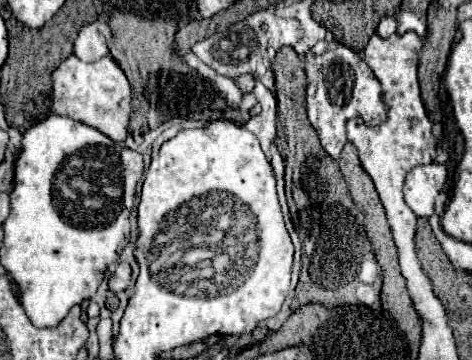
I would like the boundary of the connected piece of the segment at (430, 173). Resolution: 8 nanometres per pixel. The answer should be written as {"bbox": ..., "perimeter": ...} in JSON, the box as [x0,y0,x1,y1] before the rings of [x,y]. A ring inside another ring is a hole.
{"bbox":[404,164,446,218],"perimeter":[[[426,164],[412,168],[404,182],[404,200],[410,210],[420,218],[430,218],[430,214],[434,214],[438,186],[442,186],[444,182],[446,166],[442,164]]]}

